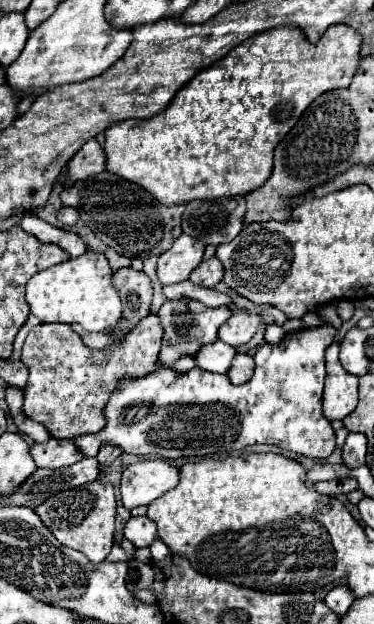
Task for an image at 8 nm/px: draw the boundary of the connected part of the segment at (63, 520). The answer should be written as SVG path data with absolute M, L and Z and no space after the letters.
M92 481L80 487L62 491L60 495L54 495L46 499L42 505L38 505L36 513L62 545L84 553L90 563L102 563L114 545L116 499L114 499L112 485Z

